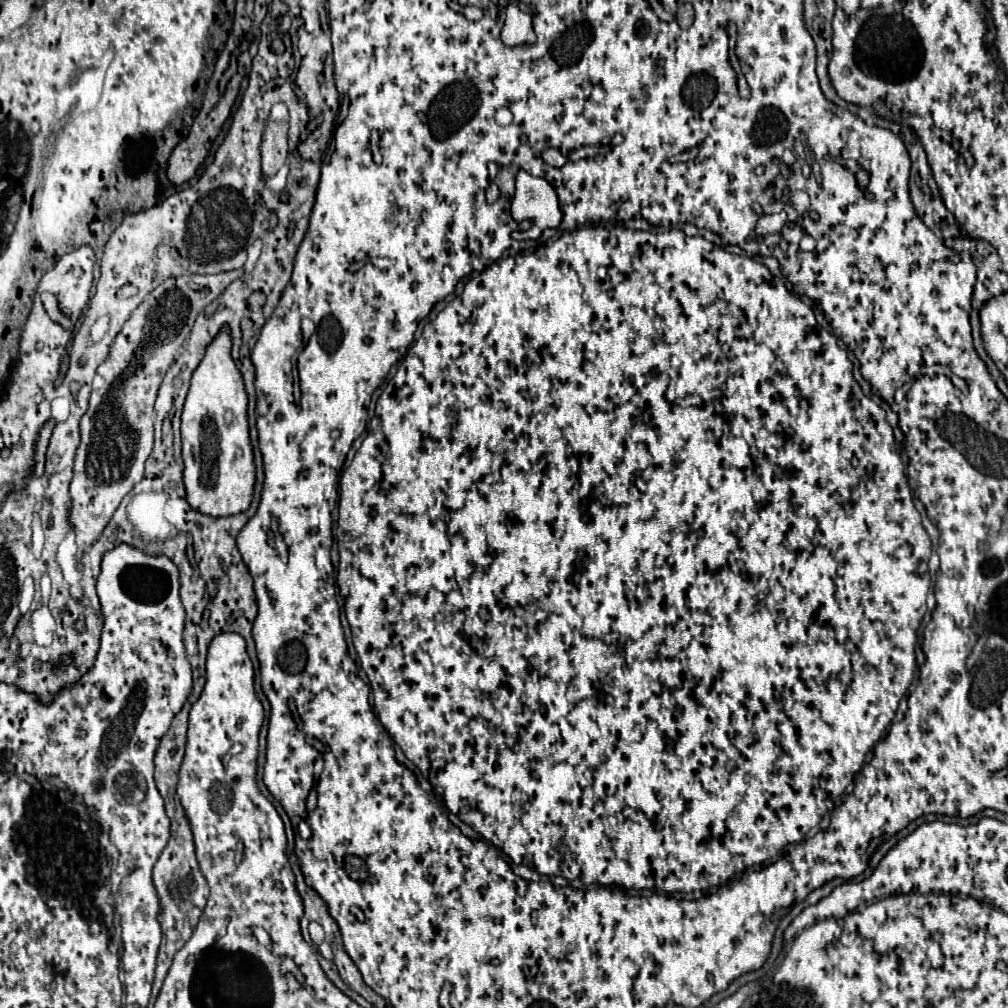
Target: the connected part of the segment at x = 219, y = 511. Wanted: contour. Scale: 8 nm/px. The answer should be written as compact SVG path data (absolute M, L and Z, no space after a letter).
M227 330L213 340L199 368L193 372L181 416L181 436L185 460L183 480L189 504L209 516L245 512L253 496L255 464L247 426L247 392L241 372L231 360L231 338Z

